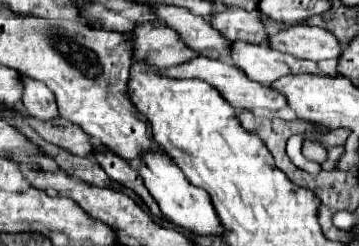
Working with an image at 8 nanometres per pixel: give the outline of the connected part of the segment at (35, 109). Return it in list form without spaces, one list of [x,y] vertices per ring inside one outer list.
[[[23,77],[25,79],[25,95],[23,95],[23,109],[27,115],[39,121],[55,121],[59,117],[55,95],[47,89],[45,83]]]

